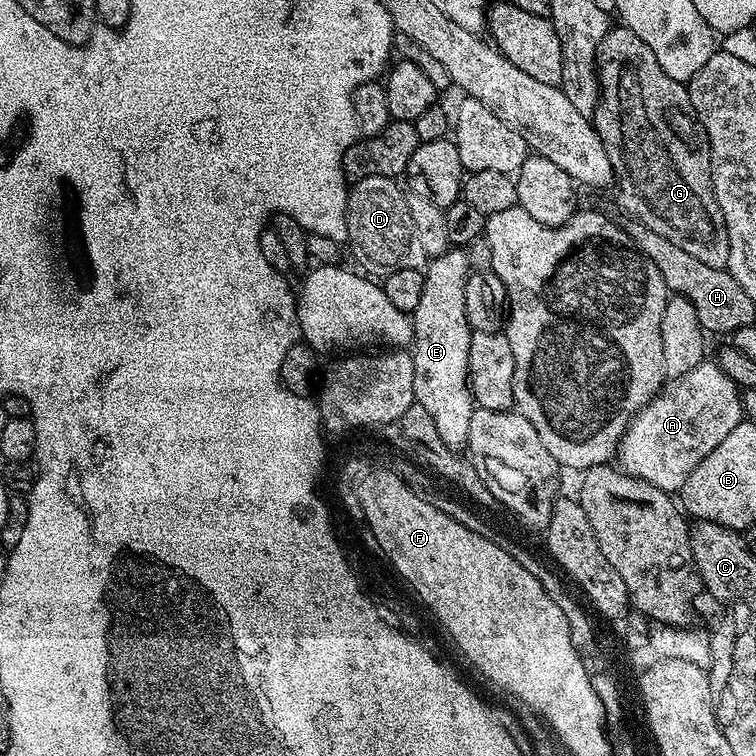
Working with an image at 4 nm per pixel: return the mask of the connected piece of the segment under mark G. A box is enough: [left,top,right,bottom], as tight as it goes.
[590,26,730,269]

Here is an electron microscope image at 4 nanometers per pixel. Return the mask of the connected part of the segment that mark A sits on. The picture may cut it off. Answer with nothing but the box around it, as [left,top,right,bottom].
[614,362,745,493]

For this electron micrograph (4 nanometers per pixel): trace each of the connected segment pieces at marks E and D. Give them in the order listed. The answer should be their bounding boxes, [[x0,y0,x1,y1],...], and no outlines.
[[410,246,474,450],[347,176,426,274]]

